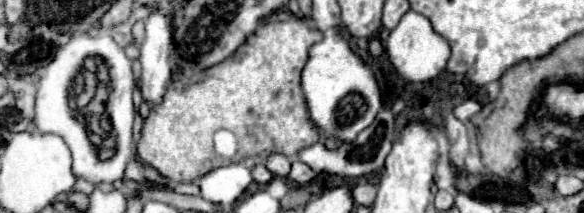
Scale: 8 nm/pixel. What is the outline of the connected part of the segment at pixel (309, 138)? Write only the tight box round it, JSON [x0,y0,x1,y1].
[136,17,322,183]

